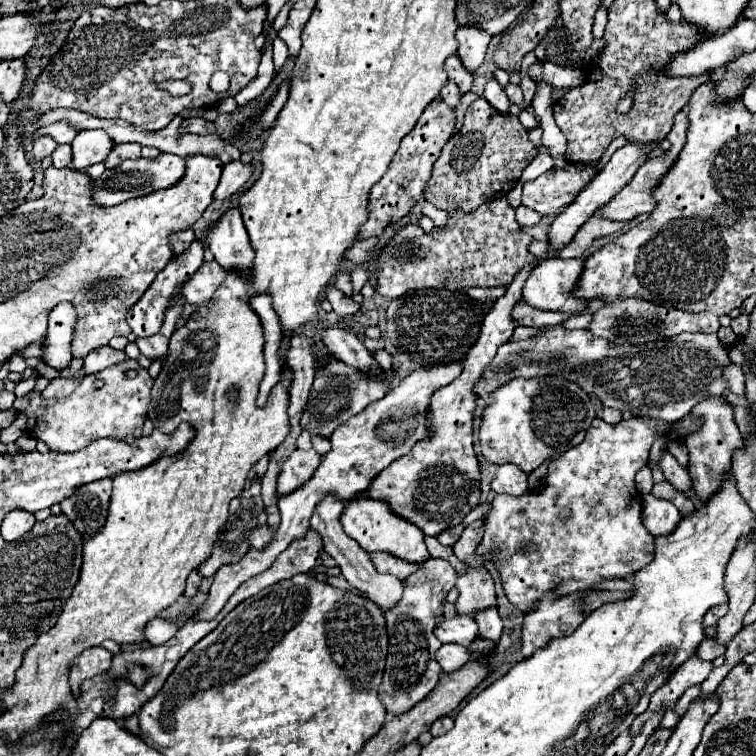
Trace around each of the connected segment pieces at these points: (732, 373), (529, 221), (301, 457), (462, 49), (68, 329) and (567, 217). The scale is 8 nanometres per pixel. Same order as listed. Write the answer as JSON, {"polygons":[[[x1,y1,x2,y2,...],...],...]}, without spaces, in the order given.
{"polygons":[[[734,363,723,367,723,377,729,383,729,388,737,388,737,395,745,395,745,375]],[[523,205,517,207,517,211,515,211,515,219,517,219,517,223,521,227,533,227,533,225,537,225,541,221,541,217,543,215,539,215,537,211,531,211,531,209,523,207]],[[315,449,309,451,293,451,291,457,285,461,279,479,277,479,277,493,285,495,295,491,303,485,303,481,309,481,315,469,321,463,321,455]],[[459,27,457,41,459,41,459,59,467,69,475,71,485,59,491,35,479,27]],[[59,303,55,311,49,315,49,333,47,333,47,349,41,357,53,369,65,369,73,361,71,341,73,341,73,325,75,325,75,309,71,303]],[[627,143,625,147,621,147,621,149,617,149,615,153,613,153,613,157,611,157,611,161,605,165,605,169,577,195,577,199,571,203,571,205,567,205,557,217,555,217,555,221,551,223,551,227,549,227,549,257,555,257,565,245,569,245,571,243,571,239,575,237,575,233,579,231,579,227,585,223,585,221,589,221,593,215,595,215,595,211,597,209,601,209,603,205,607,205,613,197,615,197,615,193,617,191,621,191,629,181,631,181,631,177,635,175,635,171,637,171,637,167,639,165,643,165,645,161,647,161,647,155,651,153,651,149,655,149,657,145,649,145,649,143]]]}

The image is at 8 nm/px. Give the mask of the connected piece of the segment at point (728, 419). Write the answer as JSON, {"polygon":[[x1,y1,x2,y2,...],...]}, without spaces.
{"polygon":[[723,397,705,399,703,403,697,403,691,415,703,419,701,429,697,433,691,433,691,437,685,437,685,445,689,449,689,473,693,479,695,495,699,501,705,503,719,491,721,483,731,475,731,459,737,449,743,449,743,437,733,421,733,405,729,405]]}

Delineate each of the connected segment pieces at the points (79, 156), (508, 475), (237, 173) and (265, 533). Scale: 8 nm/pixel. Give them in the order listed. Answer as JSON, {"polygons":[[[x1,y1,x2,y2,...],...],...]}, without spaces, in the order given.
{"polygons":[[[81,131,71,143,71,147,73,147,73,167,87,169,95,163,105,161,115,143,105,131]],[[499,465,493,483,491,483,495,493,507,493,507,495,523,495,529,491,527,487,527,473,519,471,515,465]],[[229,161,223,167,223,175,221,175,219,187,215,189,215,199,219,199,219,201,229,199,231,195,235,195,249,181,251,175,253,175,253,167,251,165,241,163,241,161]],[[261,525,251,533,251,545,253,547,263,547,269,543,269,539,271,539,271,529,267,525]]]}

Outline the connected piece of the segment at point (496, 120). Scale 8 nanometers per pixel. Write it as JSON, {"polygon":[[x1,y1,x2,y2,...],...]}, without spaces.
{"polygon":[[479,97,469,105,461,131,449,139,435,161,433,175,425,189,425,201,447,213,471,213,491,199,505,197,537,153,537,147,527,137,527,129,515,115,499,115,483,97]]}

